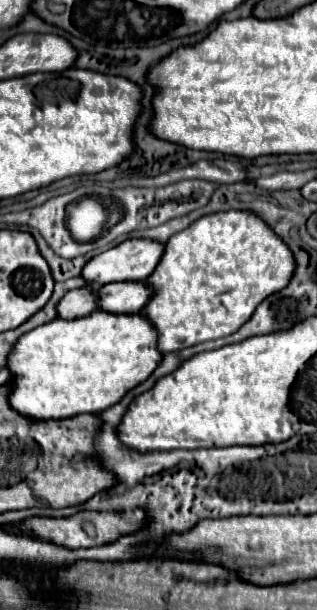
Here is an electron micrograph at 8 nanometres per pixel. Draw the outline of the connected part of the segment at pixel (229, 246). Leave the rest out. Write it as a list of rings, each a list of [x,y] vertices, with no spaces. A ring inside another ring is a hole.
[[[254,211],[212,213],[170,237],[162,261],[146,279],[156,293],[140,313],[158,329],[158,347],[162,353],[180,351],[238,331],[268,295],[282,291],[288,285],[292,271],[296,271],[296,261],[292,259],[290,247],[272,231],[272,227],[268,227],[268,223],[264,225],[264,219],[258,219]]]

